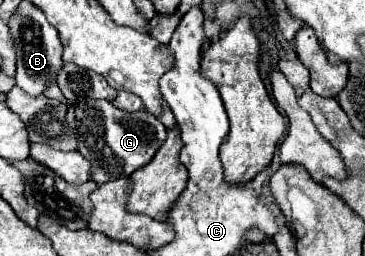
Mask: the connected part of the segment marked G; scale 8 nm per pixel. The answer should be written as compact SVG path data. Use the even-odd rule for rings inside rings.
M93 99L69 105L67 121L71 129L75 129L75 137L79 141L79 153L87 157L87 161L91 161L93 165L91 179L99 185L121 177L131 177L133 171L145 167L153 159L157 149L163 145L167 133L163 123L153 113L119 111L111 101L105 99Z

